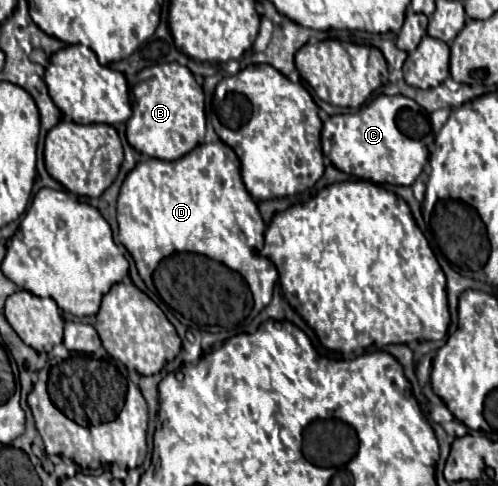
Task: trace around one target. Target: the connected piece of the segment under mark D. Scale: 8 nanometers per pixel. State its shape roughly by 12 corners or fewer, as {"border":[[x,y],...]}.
{"border":[[224,142],[124,180],[118,241],[140,278],[172,252],[252,270],[256,306],[278,271],[266,224]]}

